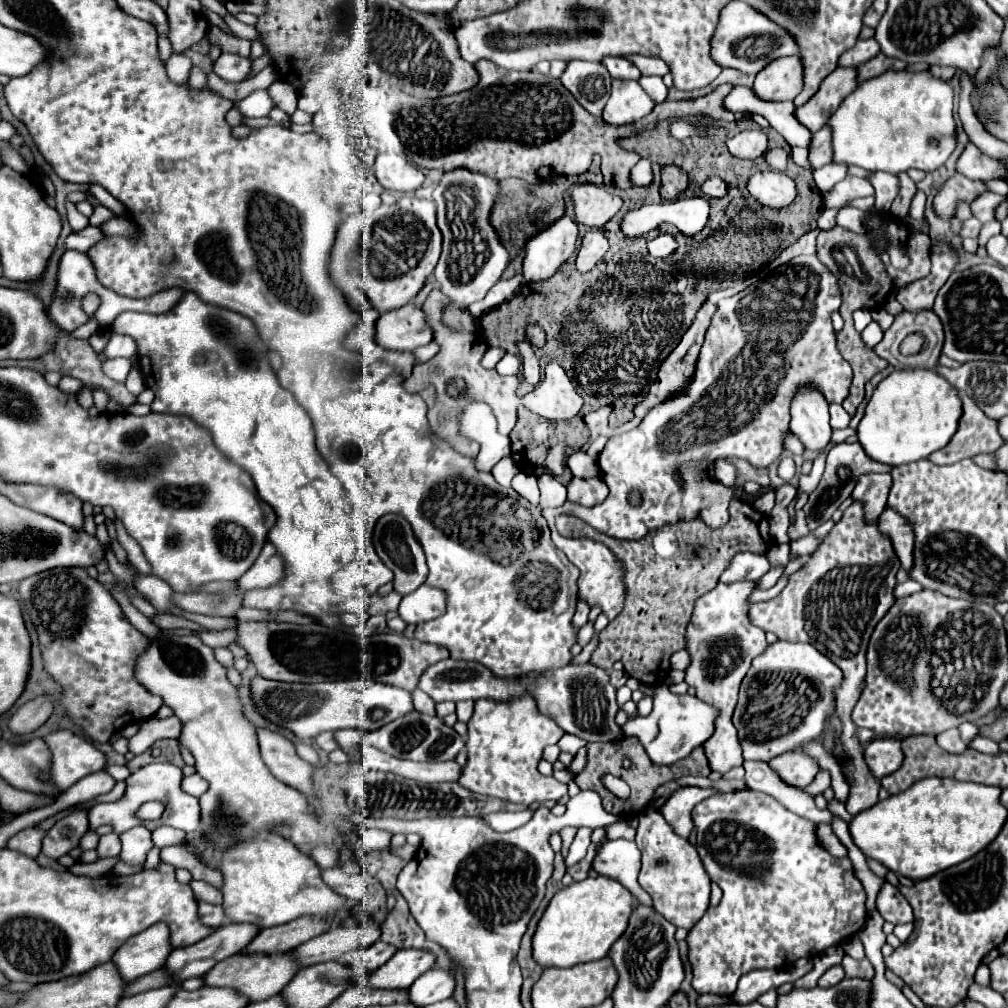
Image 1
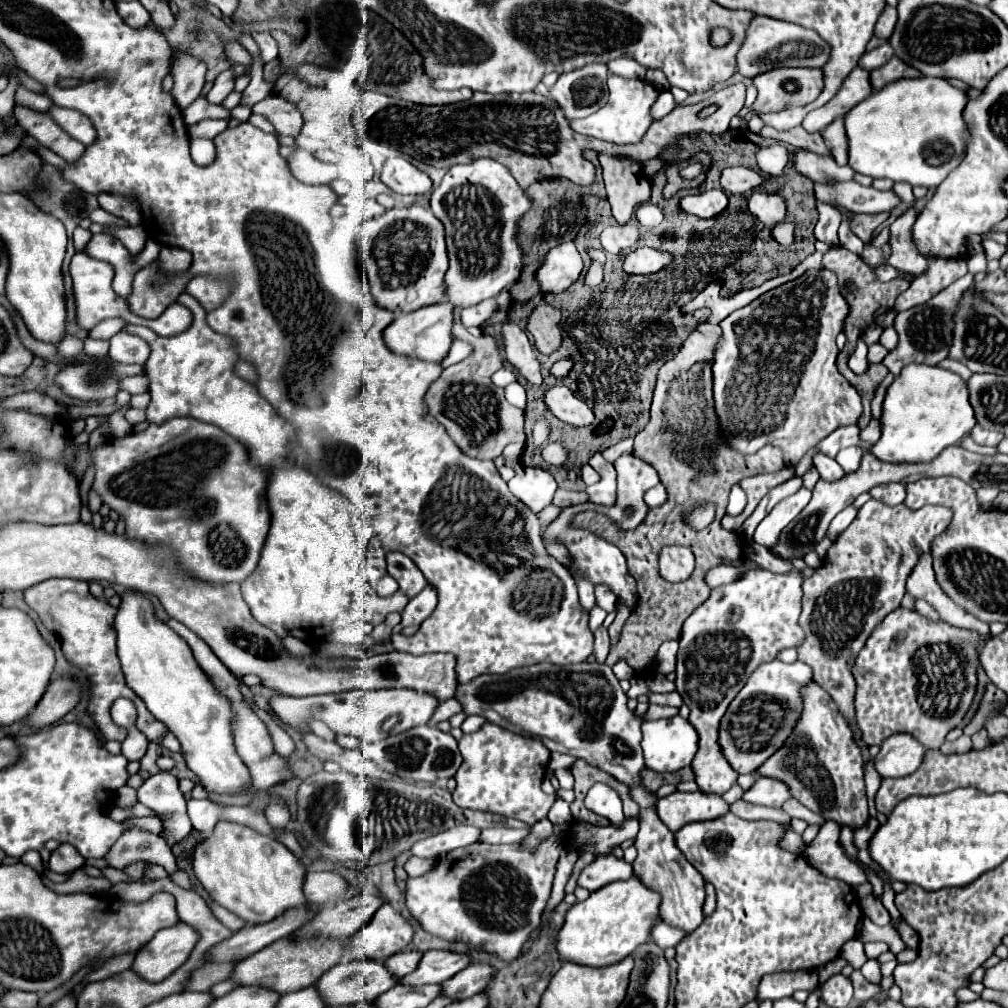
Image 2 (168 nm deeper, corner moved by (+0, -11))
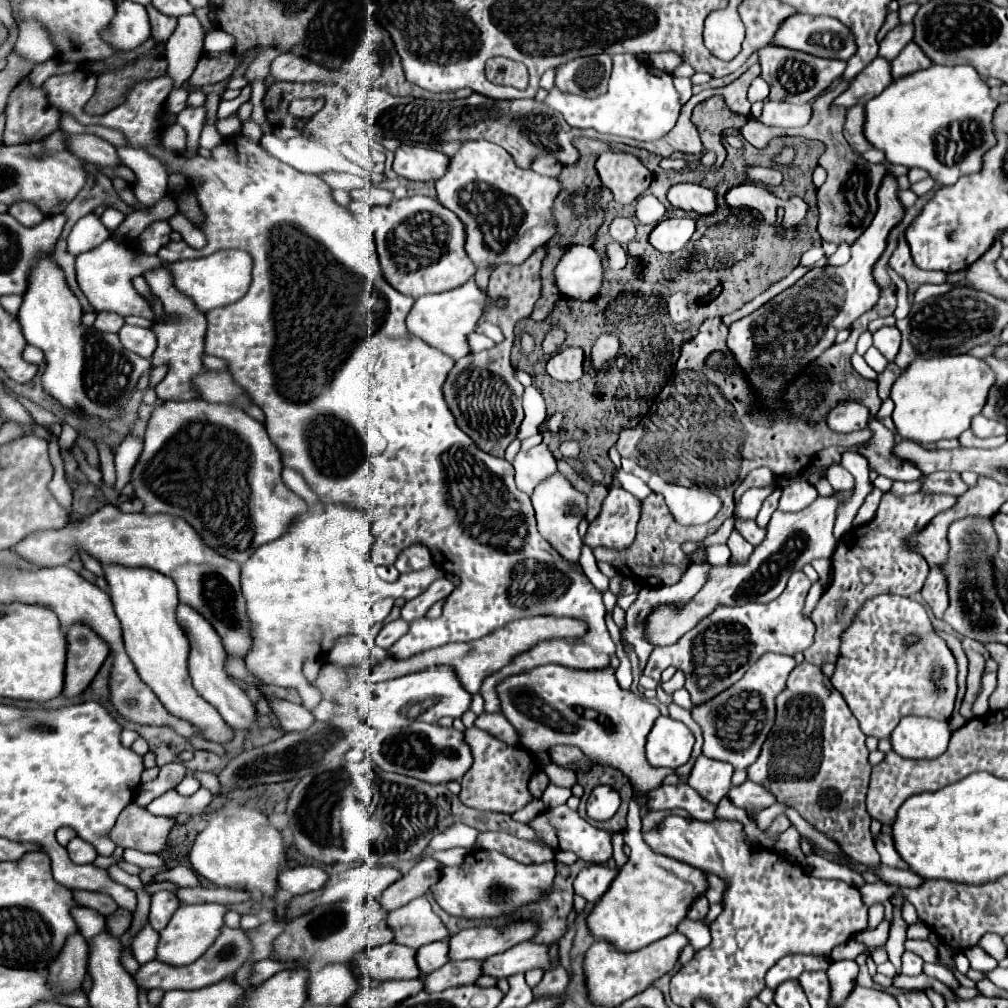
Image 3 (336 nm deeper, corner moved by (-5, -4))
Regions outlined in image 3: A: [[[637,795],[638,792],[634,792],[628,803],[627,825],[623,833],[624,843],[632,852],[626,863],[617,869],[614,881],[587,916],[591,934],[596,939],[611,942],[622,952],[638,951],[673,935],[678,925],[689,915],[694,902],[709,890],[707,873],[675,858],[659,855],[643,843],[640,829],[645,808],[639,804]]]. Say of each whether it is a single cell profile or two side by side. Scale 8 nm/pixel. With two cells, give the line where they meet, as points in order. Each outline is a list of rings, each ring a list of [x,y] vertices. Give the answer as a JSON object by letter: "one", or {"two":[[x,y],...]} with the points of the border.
{"A":"one"}

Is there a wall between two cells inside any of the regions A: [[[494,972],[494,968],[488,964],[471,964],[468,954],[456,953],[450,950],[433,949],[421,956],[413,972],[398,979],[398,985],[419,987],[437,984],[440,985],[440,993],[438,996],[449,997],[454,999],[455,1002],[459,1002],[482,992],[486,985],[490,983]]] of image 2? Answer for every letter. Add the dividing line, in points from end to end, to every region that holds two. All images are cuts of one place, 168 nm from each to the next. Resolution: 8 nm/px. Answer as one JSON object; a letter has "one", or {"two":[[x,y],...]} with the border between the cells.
{"A":{"two":[[470,964],[454,974],[439,984]]}}

